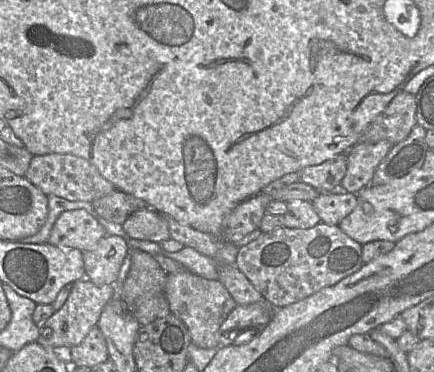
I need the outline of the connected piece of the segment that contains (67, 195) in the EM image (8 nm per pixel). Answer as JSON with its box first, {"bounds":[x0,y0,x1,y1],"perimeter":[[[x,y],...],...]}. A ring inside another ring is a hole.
{"bounds":[25,154,115,202],"perimeter":[[[73,154],[33,155],[25,177],[46,195],[56,195],[70,201],[92,202],[115,189],[114,185],[105,179],[93,164]]]}

